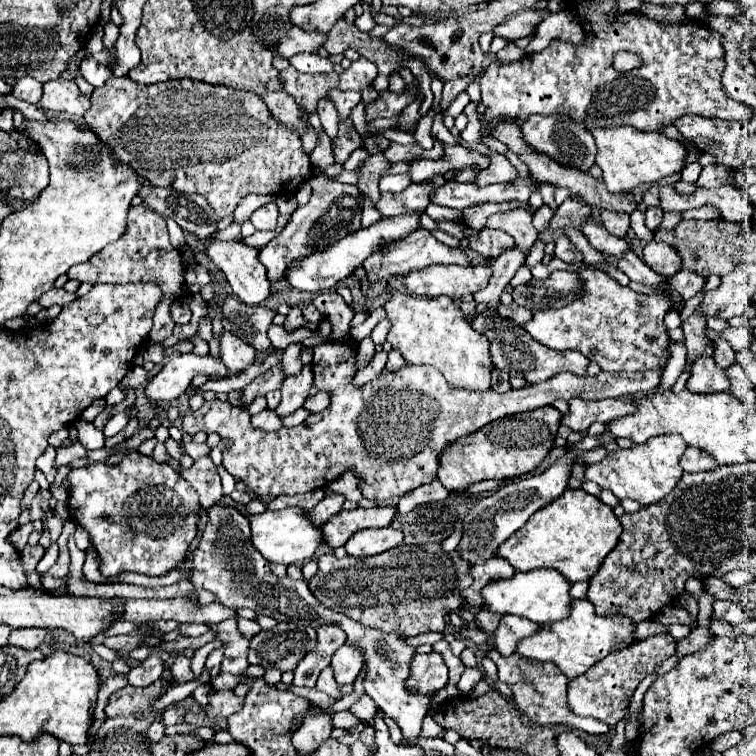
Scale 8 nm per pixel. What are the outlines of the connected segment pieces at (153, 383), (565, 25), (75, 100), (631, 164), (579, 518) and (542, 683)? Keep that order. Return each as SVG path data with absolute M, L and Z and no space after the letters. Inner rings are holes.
M175 353L171 359L165 361L163 369L149 381L145 393L153 401L173 401L185 393L191 385L193 377L207 375L211 379L223 379L229 375L227 367L221 359L209 355L195 355L195 353Z
M561 11L561 13L553 13L545 17L539 23L529 45L525 47L525 53L531 55L531 53L545 49L551 39L565 39L571 43L579 43L583 39L583 29L579 27L579 21L573 19L573 13Z
M59 77L43 85L39 107L45 111L63 111L81 117L89 107L89 97L85 97L73 81Z
M633 127L595 129L591 131L597 143L595 163L603 171L603 181L611 193L631 191L645 183L655 183L667 175L681 173L685 167L685 147L663 133L641 133Z
M565 489L555 503L533 513L521 531L499 545L497 555L507 559L517 571L549 567L557 569L569 583L577 583L591 579L599 571L605 555L619 543L619 535L621 525L609 505L583 489Z
M489 649L487 657L497 665L501 681L505 681L513 689L513 701L519 707L519 711L529 719L529 723L543 725L543 727L553 725L553 723L561 723L561 725L581 729L581 731L591 733L591 735L609 733L607 723L603 723L599 719L571 715L571 711L567 707L567 683L569 683L569 679L553 663L531 663L529 659L523 659L517 653L503 657L495 649Z

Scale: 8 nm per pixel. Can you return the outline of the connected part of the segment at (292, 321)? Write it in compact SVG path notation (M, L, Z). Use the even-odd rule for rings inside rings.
M297 303L297 305L291 305L291 307L289 307L287 319L285 319L285 329L293 331L293 329L299 329L299 327L303 327L303 325L307 325L311 331L315 329L315 327L311 327L311 325L309 325L309 323L303 319L301 309L303 309L303 305L301 305L301 303Z

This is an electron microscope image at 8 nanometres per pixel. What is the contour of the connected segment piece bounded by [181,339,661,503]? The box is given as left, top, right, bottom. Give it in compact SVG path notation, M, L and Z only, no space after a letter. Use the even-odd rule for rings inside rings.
M327 341L317 347L313 347L315 359L313 359L313 373L315 373L315 387L317 389L327 389L331 391L331 405L321 411L313 413L305 423L285 429L281 427L275 433L265 433L249 423L249 411L239 411L231 403L225 401L213 401L207 403L199 411L187 411L183 417L183 429L189 435L195 435L197 431L205 433L219 433L225 439L231 439L233 445L223 451L223 467L237 479L241 479L251 491L255 491L259 497L265 497L267 493L271 495L297 495L297 493L307 493L319 487L329 485L333 479L337 479L345 469L353 467L359 475L359 479L365 481L361 487L363 497L375 499L377 503L391 499L391 497L401 497L421 485L431 483L437 479L437 457L441 451L449 445L455 443L457 439L481 429L483 425L521 411L537 409L543 405L551 405L555 399L605 399L605 397L623 397L623 395L645 395L651 389L655 389L661 381L661 369L649 369L649 371L637 371L637 373L605 373L601 371L595 377L589 375L573 375L573 373L559 373L543 383L537 385L527 385L523 389L511 389L507 393L495 393L493 389L489 391L459 391L453 389L441 373L435 367L429 365L407 365L399 369L397 373L383 371L377 379L365 383L363 387L355 387L349 383L355 375L355 345L347 341Z

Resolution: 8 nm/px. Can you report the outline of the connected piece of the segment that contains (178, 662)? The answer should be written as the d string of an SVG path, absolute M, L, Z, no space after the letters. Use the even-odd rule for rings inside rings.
M187 657L175 659L175 661L171 663L171 671L173 671L173 679L175 679L175 682L163 689L163 692L168 691L181 683L187 683L187 681L193 681L193 679L195 679L195 675L193 675L193 671L191 671L191 663L189 663Z

